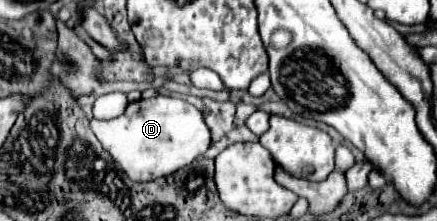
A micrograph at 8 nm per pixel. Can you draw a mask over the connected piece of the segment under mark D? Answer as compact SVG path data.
M150 97L130 103L122 117L112 121L90 121L92 133L132 181L154 181L190 165L210 147L210 129L202 113L176 97Z

